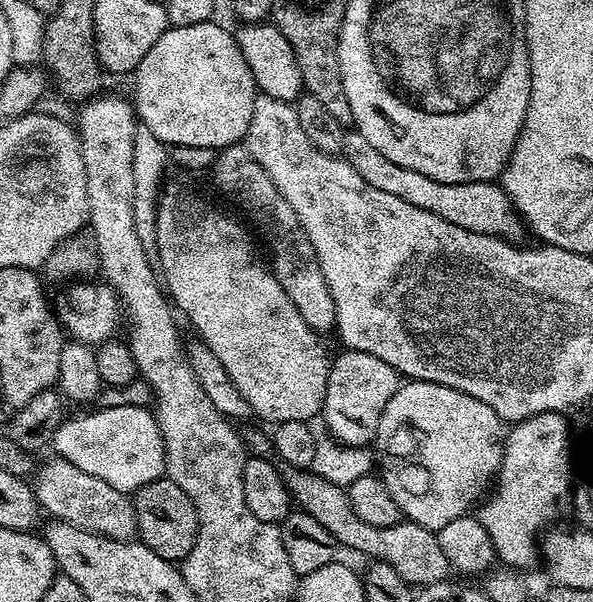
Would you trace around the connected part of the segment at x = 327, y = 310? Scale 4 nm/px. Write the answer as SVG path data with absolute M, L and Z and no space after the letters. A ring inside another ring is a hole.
M243 143L231 144L229 148L221 148L216 153L216 161L210 169L212 184L232 204L237 204L252 219L251 227L260 231L262 239L268 243L272 251L270 267L276 273L278 282L286 294L290 294L290 302L298 308L298 314L306 320L317 334L332 332L336 327L336 311L334 298L330 298L330 290L326 286L326 278L320 269L318 258L306 238L304 228L298 222L298 214L278 194L278 186L270 182L266 170L254 162Z

